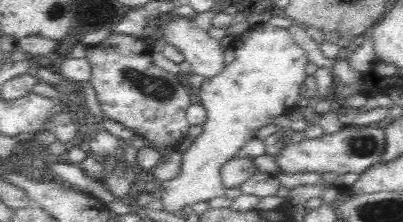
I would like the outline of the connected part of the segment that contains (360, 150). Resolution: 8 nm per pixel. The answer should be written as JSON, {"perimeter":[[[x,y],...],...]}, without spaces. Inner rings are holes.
{"perimeter":[[[383,124],[360,127],[345,127],[336,133],[323,134],[316,140],[305,138],[301,143],[284,147],[276,156],[280,172],[331,172],[336,176],[341,174],[363,173],[372,165],[382,161],[386,152],[386,133]]]}

